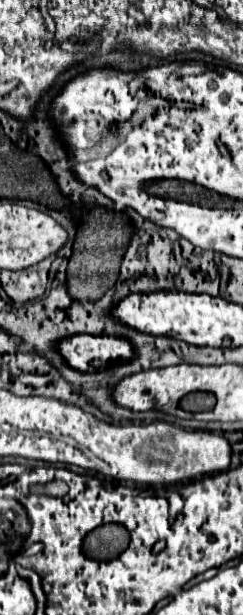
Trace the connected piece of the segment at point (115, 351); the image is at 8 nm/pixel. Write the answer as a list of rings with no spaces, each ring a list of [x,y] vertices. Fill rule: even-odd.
[[[72,335],[66,339],[60,339],[56,345],[62,359],[68,363],[68,367],[74,367],[76,371],[90,373],[96,371],[90,367],[92,359],[104,359],[106,363],[116,359],[130,359],[134,357],[134,351],[126,339],[110,339],[110,337],[94,337],[94,335]]]

